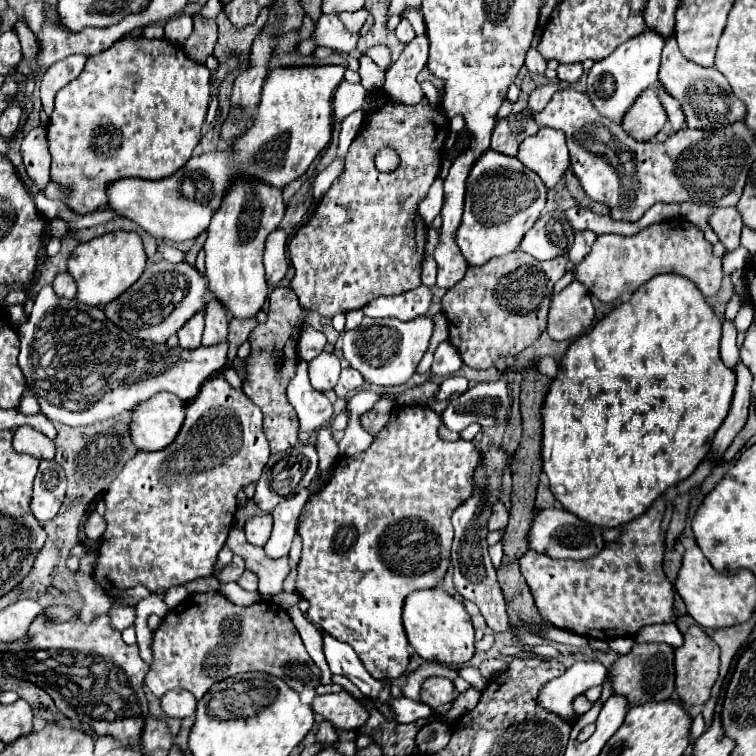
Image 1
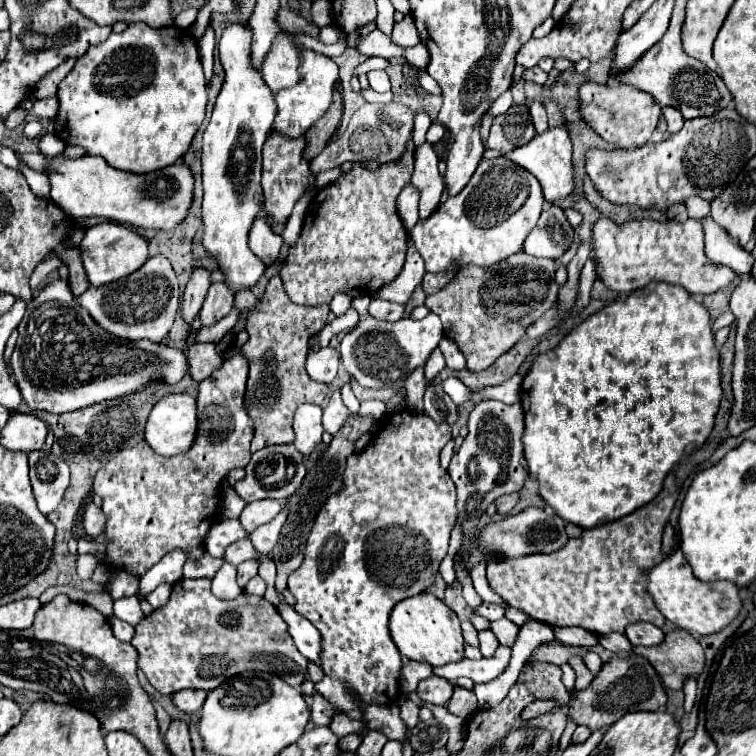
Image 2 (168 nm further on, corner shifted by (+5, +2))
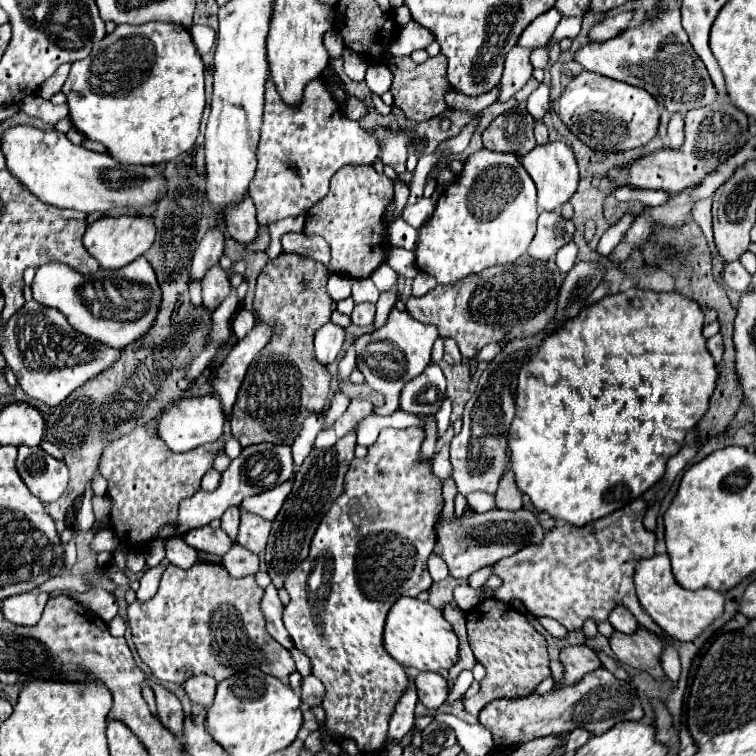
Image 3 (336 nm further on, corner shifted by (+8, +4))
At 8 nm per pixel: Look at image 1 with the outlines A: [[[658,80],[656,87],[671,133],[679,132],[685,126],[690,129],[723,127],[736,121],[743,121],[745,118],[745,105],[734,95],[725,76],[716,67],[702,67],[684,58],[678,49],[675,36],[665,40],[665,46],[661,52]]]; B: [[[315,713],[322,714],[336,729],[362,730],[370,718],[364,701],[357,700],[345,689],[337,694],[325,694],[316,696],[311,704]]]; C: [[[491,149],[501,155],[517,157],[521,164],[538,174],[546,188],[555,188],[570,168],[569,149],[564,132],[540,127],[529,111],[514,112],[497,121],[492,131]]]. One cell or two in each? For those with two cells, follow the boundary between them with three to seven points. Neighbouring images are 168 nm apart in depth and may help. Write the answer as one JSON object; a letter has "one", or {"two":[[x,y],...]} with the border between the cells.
{"A":{"two":[[658,84],[680,104],[686,125]]},"B":"one","C":{"two":[[540,127],[535,134],[527,137],[517,147],[517,156]]}}

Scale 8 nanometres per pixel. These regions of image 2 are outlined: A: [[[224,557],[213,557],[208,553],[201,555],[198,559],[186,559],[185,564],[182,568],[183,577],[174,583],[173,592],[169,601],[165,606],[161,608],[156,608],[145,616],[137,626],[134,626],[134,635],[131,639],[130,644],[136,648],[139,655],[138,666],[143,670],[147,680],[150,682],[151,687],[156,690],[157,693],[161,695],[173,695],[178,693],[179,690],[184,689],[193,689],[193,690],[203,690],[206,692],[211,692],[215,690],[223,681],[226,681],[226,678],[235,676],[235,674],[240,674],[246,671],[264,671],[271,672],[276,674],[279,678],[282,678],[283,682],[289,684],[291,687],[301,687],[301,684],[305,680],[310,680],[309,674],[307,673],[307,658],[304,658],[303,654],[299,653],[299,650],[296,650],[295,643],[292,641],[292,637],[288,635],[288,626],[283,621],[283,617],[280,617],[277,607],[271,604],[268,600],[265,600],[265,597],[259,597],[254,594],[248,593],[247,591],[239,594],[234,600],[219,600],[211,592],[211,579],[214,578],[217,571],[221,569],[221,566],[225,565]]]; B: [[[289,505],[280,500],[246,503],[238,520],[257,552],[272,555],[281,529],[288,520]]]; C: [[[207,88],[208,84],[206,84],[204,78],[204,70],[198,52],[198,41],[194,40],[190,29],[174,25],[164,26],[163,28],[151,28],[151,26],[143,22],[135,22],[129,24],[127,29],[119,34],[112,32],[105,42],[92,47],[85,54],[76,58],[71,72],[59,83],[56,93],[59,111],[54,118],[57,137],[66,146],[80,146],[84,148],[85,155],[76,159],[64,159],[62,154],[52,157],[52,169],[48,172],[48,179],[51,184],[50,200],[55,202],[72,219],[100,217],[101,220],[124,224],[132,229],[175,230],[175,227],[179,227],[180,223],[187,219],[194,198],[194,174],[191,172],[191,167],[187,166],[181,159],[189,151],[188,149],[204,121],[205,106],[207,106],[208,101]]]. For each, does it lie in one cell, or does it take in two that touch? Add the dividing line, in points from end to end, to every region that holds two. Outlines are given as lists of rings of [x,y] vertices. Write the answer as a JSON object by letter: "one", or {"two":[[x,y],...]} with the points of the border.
{"A":{"two":[[183,576],[189,578],[207,577],[210,579]]},"B":{"two":[[283,502],[281,508],[271,519],[259,525],[250,534]]},"C":{"two":[[85,155],[99,155],[109,165],[134,173],[147,173],[180,160]]}}

